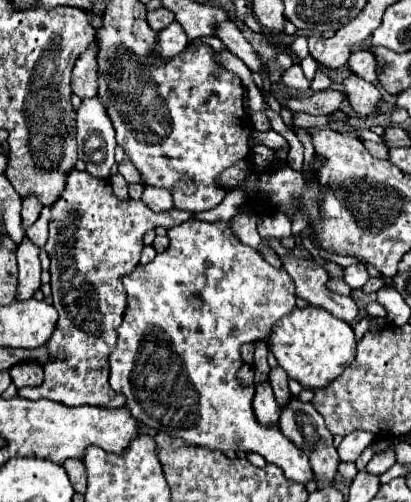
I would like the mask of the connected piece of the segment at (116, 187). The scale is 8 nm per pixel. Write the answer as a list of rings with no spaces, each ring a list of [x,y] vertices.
[[[119,172],[111,176],[111,186],[113,186],[113,192],[117,194],[117,198],[121,198],[121,200],[129,198],[129,194],[127,194],[127,182],[125,182],[125,178]]]

